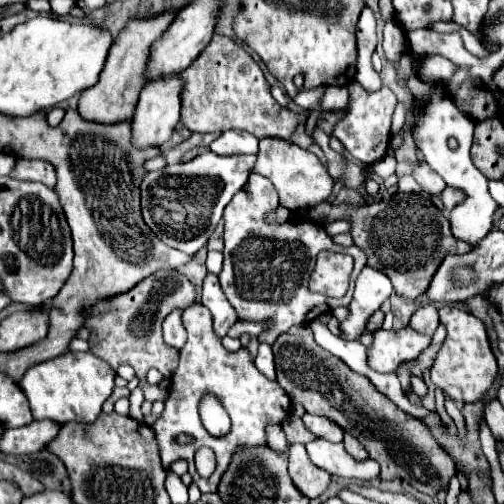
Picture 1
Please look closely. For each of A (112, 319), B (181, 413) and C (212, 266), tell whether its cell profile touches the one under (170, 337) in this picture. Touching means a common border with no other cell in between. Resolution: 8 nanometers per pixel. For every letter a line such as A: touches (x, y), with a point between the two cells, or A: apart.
A: touches (161, 329)
B: touches (184, 328)
C: apart

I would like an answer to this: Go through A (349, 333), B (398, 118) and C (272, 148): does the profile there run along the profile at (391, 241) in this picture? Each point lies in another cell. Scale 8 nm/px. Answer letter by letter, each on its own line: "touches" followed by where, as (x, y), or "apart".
A: touches (384, 274)
B: apart
C: touches (318, 203)

